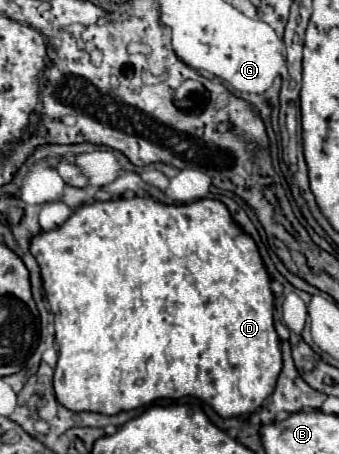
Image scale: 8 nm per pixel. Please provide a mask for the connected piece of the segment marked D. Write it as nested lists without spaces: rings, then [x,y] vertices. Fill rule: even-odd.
[[[117,198],[109,202],[85,204],[63,226],[35,236],[31,240],[31,254],[41,266],[41,278],[51,310],[57,310],[57,316],[53,320],[55,340],[59,344],[59,362],[55,366],[55,392],[57,400],[65,408],[73,412],[89,410],[103,414],[119,414],[149,406],[157,400],[179,400],[185,396],[195,396],[207,402],[221,418],[235,418],[257,412],[263,402],[273,394],[283,362],[279,336],[273,324],[271,280],[265,272],[257,244],[233,222],[223,202],[205,198],[191,204],[165,206],[161,202],[155,202],[153,198]]]

